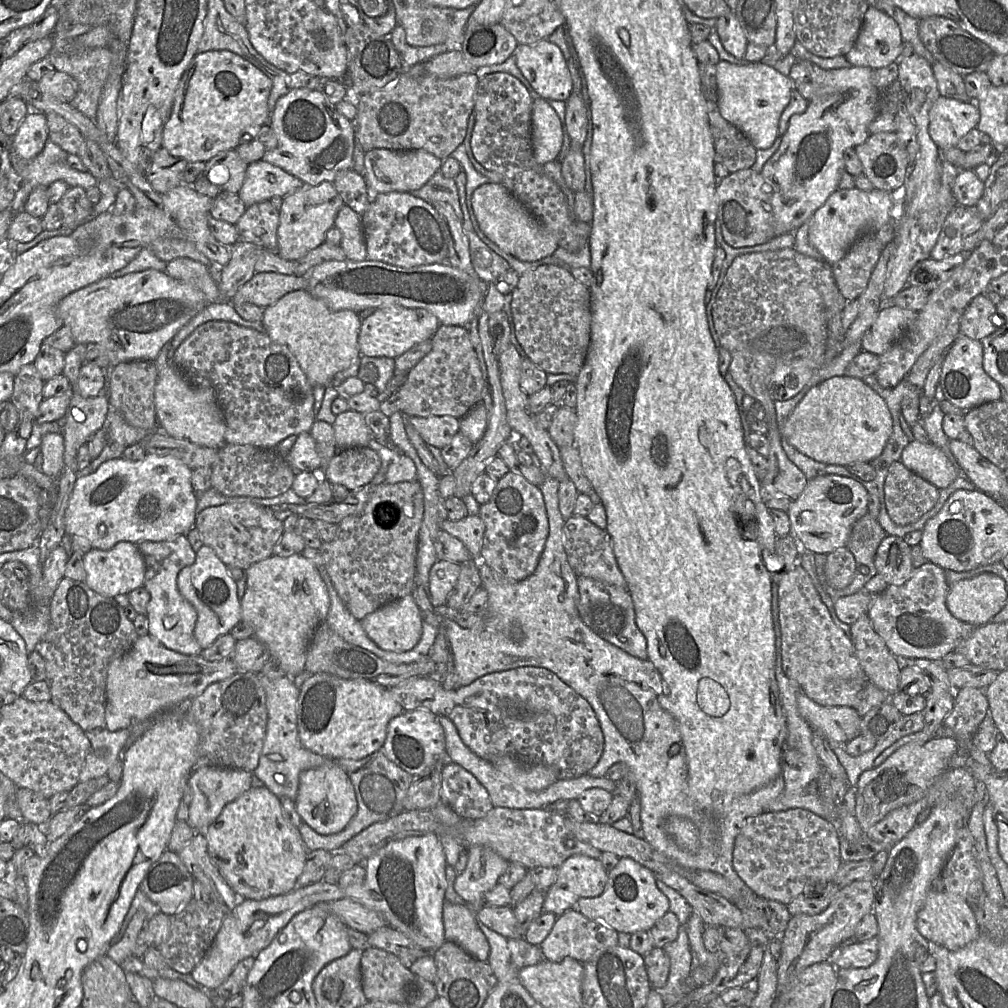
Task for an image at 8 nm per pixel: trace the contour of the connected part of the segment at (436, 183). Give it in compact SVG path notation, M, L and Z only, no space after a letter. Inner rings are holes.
M437 171L420 189L410 193L430 204L437 202L448 203L462 222L463 213L454 178L447 178L440 171Z

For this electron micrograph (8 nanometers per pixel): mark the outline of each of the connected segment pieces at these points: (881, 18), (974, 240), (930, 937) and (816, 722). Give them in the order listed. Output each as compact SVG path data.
M869 7L852 49L845 55L853 67L872 70L896 62L903 49L900 28L886 13Z
M956 205L947 216L931 258L943 260L956 254L968 254L980 242L984 220L975 206Z
M929 889L925 902L917 914L916 927L929 942L949 950L958 950L966 946L980 934L975 914L963 897L933 889Z
M800 688L797 694L797 706L800 715L812 728L814 734L822 734L827 740L847 743L860 735L862 717L852 707L819 705L810 699Z

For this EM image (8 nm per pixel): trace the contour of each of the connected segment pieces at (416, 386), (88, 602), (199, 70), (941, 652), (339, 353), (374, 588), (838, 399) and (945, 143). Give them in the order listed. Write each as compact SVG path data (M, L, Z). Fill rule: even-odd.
M440 324L431 338L432 349L408 373L406 381L387 400L380 402L386 416L401 412L407 416L452 416L463 418L483 398L484 381L469 330Z
M63 577L50 602L50 625L36 650L43 657L46 679L53 704L62 709L83 731L105 727L106 686L108 666L112 660L126 653L140 635L133 621L125 614L115 598L92 590L84 581Z
M235 53L197 54L175 91L172 112L162 134L162 147L172 156L188 162L207 162L223 151L235 149L245 136L269 123L271 89L271 79Z
M926 562L914 568L910 578L903 584L889 585L883 592L873 595L868 615L874 630L895 656L941 661L974 631L977 626L955 618L948 610L946 598L949 588L944 569Z
M307 290L289 292L274 304L266 307L262 323L265 333L273 342L286 346L292 352L313 387L331 385L338 372L350 367L361 356L358 348L358 336L362 320L359 314L352 310L332 311L322 300L310 295Z
M418 480L378 484L362 513L344 518L336 538L319 548L338 596L356 619L361 621L386 603L412 593L423 498Z
M843 375L812 387L787 418L781 436L815 461L846 467L877 458L891 433L892 418L885 401L862 379Z
M939 96L930 109L929 120L929 134L942 151L957 147L960 138L977 127L980 112L974 101Z

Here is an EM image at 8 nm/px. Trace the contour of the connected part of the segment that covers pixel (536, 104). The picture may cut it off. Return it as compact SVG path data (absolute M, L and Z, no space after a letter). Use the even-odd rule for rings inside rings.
M541 97L534 99L531 113L533 156L545 165L554 161L563 145L563 126L553 107Z

